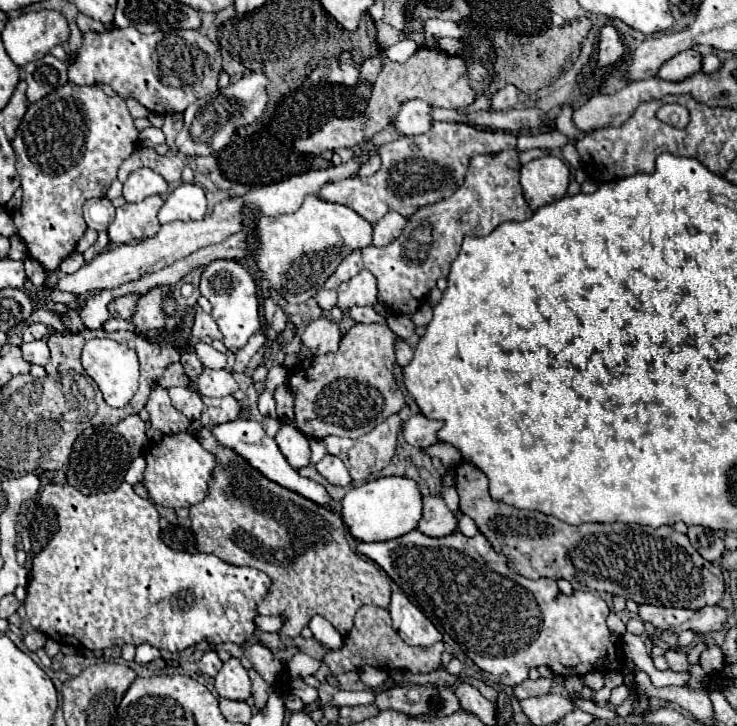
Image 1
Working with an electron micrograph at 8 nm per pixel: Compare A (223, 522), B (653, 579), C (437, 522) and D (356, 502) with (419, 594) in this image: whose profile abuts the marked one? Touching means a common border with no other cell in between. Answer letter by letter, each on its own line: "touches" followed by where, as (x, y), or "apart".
A: touches (371, 560)
B: touches (508, 560)
C: touches (434, 536)
D: touches (384, 540)

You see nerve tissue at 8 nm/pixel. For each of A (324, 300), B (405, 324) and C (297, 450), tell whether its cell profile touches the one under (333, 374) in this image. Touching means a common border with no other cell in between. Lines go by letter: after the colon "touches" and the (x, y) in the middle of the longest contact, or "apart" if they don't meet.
A: apart
B: touches (393, 330)
C: touches (303, 433)

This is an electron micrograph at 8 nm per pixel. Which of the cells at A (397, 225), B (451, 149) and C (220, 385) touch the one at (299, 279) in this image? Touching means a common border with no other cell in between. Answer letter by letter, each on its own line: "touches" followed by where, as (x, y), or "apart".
A: touches (372, 234)
B: touches (346, 206)
C: apart

